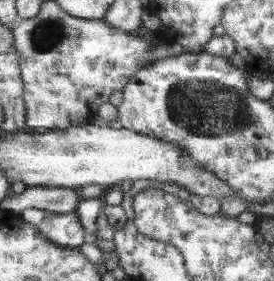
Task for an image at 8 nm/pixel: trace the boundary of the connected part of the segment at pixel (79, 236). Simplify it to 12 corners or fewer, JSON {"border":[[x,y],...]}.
{"border":[[27,208],[19,216],[62,247],[88,237],[76,212]]}

